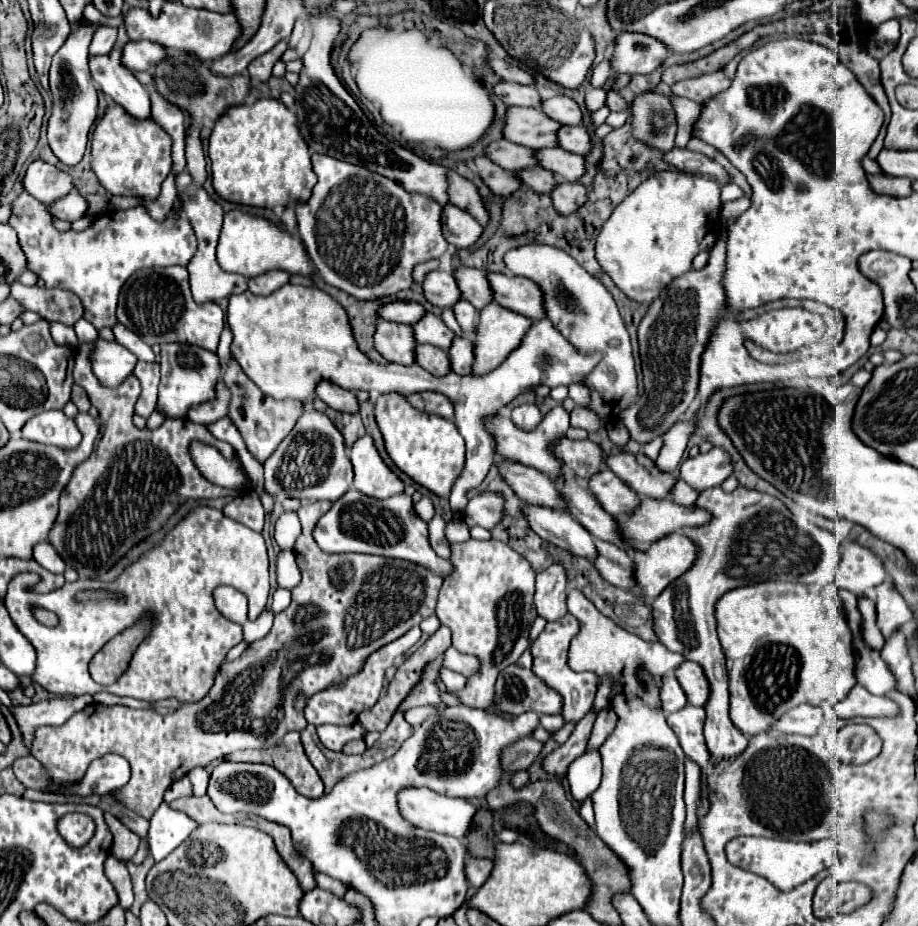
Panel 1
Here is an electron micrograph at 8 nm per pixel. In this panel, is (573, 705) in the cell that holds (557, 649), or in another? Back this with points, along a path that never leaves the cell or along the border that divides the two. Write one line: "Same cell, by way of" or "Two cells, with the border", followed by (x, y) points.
Same cell, by way of (558, 677)

